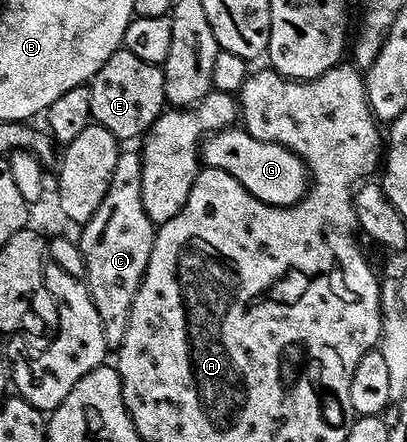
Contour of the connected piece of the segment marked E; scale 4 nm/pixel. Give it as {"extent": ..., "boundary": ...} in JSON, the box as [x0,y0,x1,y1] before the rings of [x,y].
{"extent":[87,48,167,140],"boundary":[[[124,48],[116,50],[87,85],[91,92],[92,121],[107,128],[118,140],[140,139],[167,106],[164,69],[156,62],[139,60],[135,52]]]}

